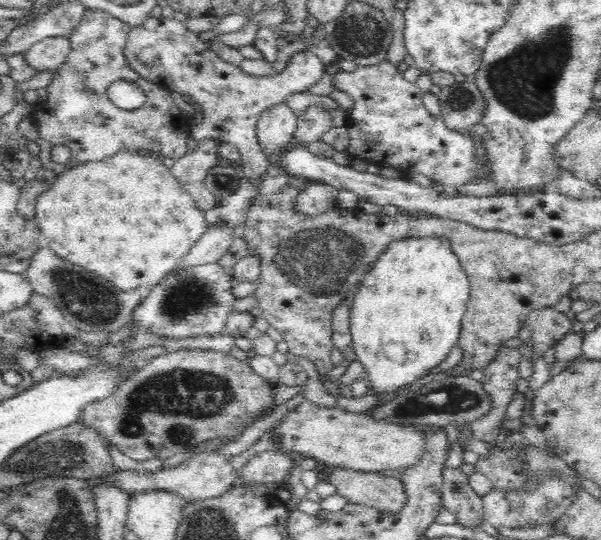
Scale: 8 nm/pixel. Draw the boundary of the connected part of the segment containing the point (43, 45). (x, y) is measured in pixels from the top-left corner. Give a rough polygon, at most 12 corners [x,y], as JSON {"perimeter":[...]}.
{"perimeter":[[69,37],[33,44],[24,56],[37,72],[55,70],[67,60]]}

